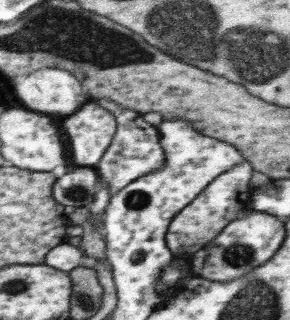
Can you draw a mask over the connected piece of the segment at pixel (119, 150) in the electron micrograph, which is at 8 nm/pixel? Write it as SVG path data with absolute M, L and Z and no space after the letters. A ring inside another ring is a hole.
M98 99L96 103L101 105L103 109L107 109L117 123L111 143L102 153L99 161L94 164L106 187L110 189L111 194L115 194L129 185L131 181L135 181L137 177L161 169L166 162L165 152L162 150L161 137L158 135L156 127L145 122L142 114L122 107L121 104L109 99Z

